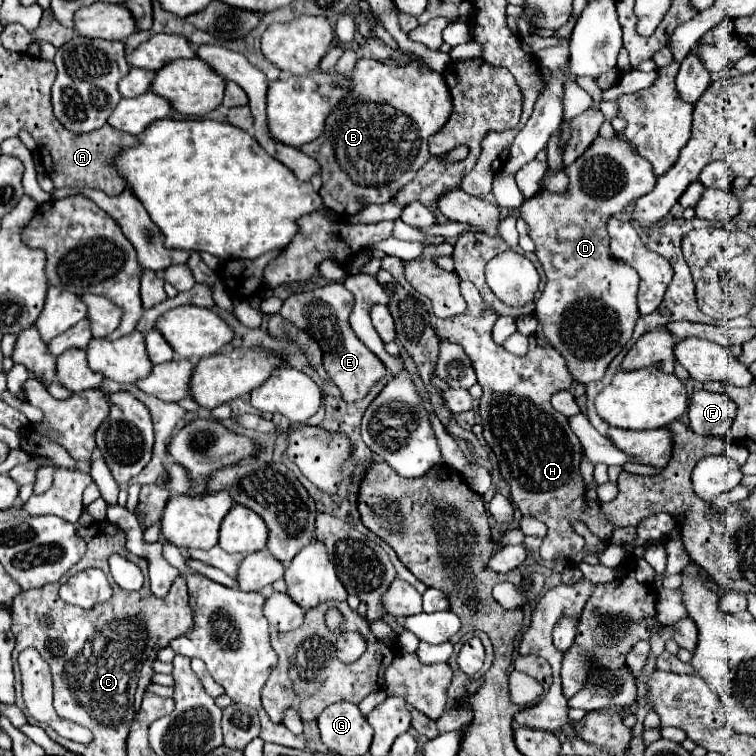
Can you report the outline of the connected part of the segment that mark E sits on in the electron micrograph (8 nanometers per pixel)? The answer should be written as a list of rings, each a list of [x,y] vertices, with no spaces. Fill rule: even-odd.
[[[329,283],[325,287],[315,287],[309,291],[293,293],[289,299],[283,301],[281,315],[295,327],[309,333],[323,351],[323,367],[333,379],[333,383],[339,387],[343,401],[355,403],[361,401],[371,387],[385,377],[387,369],[381,363],[381,359],[365,347],[365,343],[353,333],[349,325],[349,313],[355,305],[353,293],[345,289],[343,283]]]

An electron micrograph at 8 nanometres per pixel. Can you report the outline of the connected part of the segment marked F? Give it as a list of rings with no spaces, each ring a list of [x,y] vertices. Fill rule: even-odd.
[[[701,389],[693,393],[687,413],[691,417],[691,429],[699,435],[725,437],[737,417],[737,403],[727,393]]]

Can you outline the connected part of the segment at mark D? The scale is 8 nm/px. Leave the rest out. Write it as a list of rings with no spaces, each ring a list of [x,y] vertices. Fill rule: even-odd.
[[[597,135],[593,145],[589,145],[589,149],[575,163],[565,167],[565,173],[569,175],[569,187],[565,193],[539,191],[535,197],[523,201],[519,213],[529,225],[529,237],[535,243],[535,255],[547,275],[547,285],[541,297],[535,301],[535,315],[543,325],[543,333],[549,343],[565,359],[571,377],[587,385],[605,375],[605,369],[613,357],[631,339],[635,321],[639,319],[637,271],[611,255],[607,221],[617,211],[623,211],[631,201],[649,193],[657,179],[649,163],[645,163],[645,159],[641,159],[641,155],[637,155],[637,151],[633,151],[631,145],[617,135],[613,139],[603,139]]]

